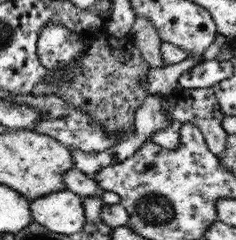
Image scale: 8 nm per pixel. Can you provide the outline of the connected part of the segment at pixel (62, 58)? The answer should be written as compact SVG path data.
M49 22L49 24L41 30L41 34L39 34L39 40L37 40L37 54L41 64L45 65L47 69L61 69L67 66L67 64L76 62L79 56L87 51L89 41L89 36L83 36L83 38L81 38L78 34L65 28L60 22Z

